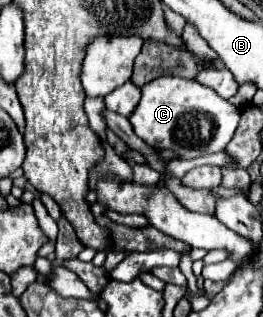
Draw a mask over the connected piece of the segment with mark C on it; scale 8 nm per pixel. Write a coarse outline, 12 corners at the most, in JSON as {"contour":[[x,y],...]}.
{"contour":[[197,80],[141,86],[129,116],[149,146],[225,150],[239,108]]}

